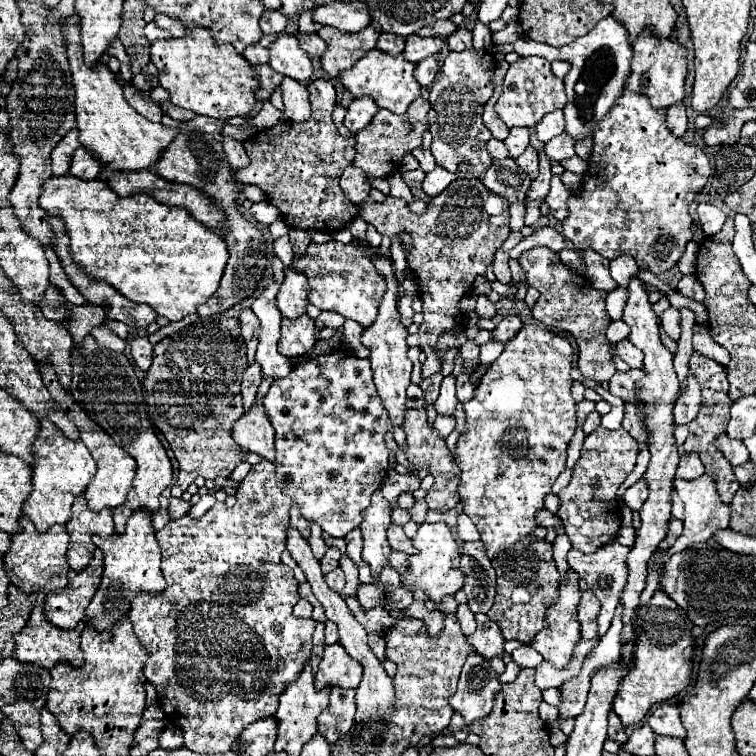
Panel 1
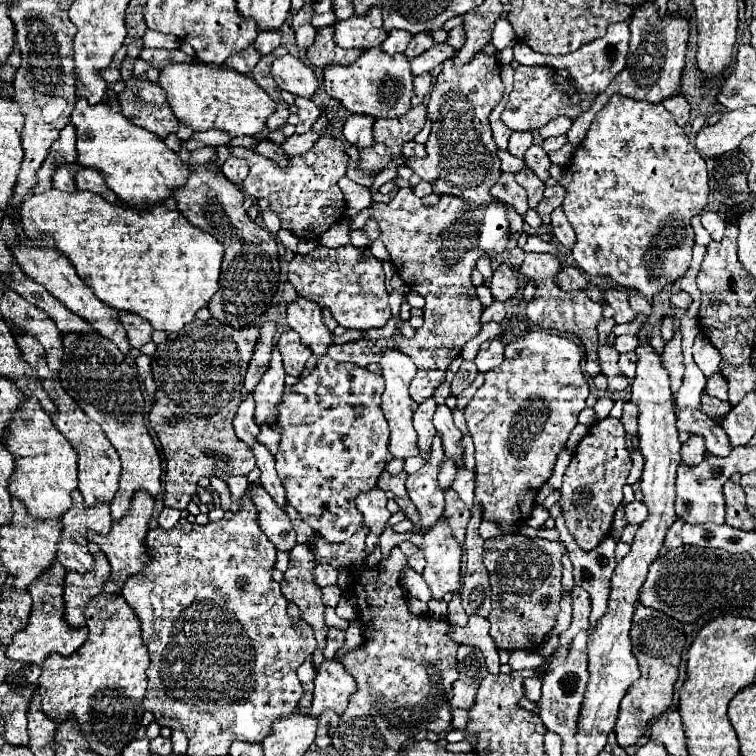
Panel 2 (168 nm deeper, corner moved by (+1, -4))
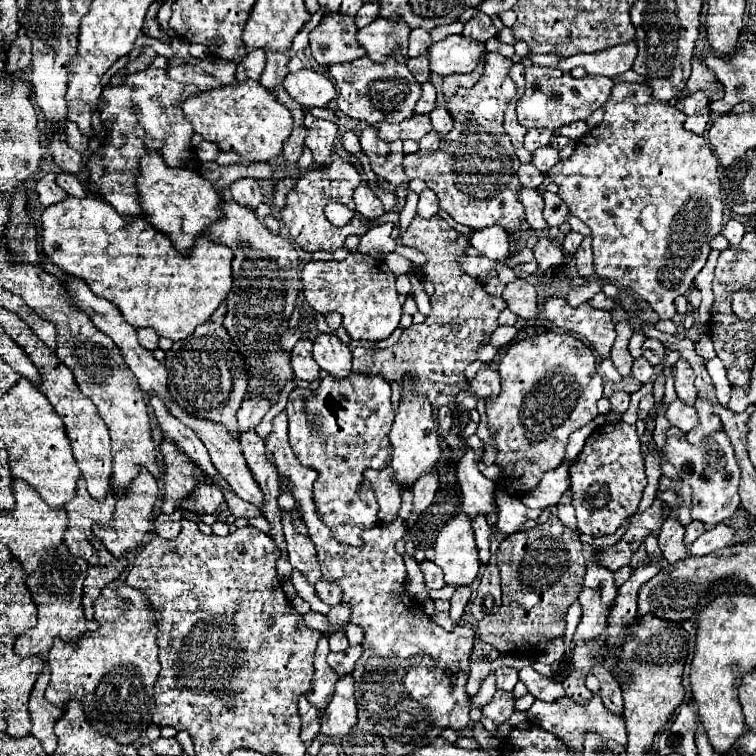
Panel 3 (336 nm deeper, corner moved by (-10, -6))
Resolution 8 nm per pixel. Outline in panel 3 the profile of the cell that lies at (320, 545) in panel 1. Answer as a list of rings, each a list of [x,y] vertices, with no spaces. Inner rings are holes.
[[[321,636],[317,642],[317,652],[315,652],[315,674],[313,674],[313,686],[307,692],[307,698],[311,700],[313,706],[325,708],[329,702],[329,696],[335,692],[335,684],[339,676],[327,666],[327,654],[329,654],[329,642],[327,636]]]

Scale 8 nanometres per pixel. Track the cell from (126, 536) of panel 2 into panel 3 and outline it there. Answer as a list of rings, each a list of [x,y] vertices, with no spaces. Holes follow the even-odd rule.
[[[143,470],[131,482],[131,488],[127,488],[127,496],[125,498],[117,498],[117,506],[115,506],[115,514],[113,514],[113,524],[111,526],[95,526],[93,528],[94,535],[105,544],[105,548],[115,558],[121,558],[125,552],[131,552],[131,550],[139,548],[143,538],[149,536],[151,514],[153,514],[153,508],[155,508],[157,502],[159,502],[157,480],[147,470]]]

